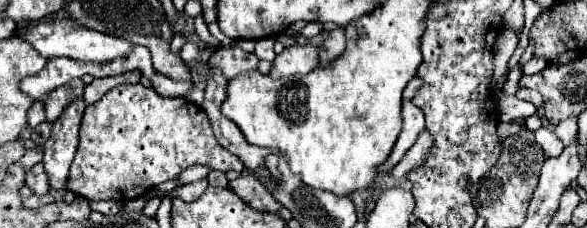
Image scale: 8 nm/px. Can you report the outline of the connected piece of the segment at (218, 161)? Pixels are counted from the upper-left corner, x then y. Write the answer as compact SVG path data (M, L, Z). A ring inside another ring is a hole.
M141 82L119 84L111 92L107 92L101 102L95 102L95 106L85 108L81 120L79 148L69 172L69 188L87 200L127 202L145 196L153 186L177 178L185 168L195 164L221 172L241 172L245 168L243 162L235 158L235 154L231 154L217 142L209 118L199 106L185 98L163 98L153 88L145 88Z

